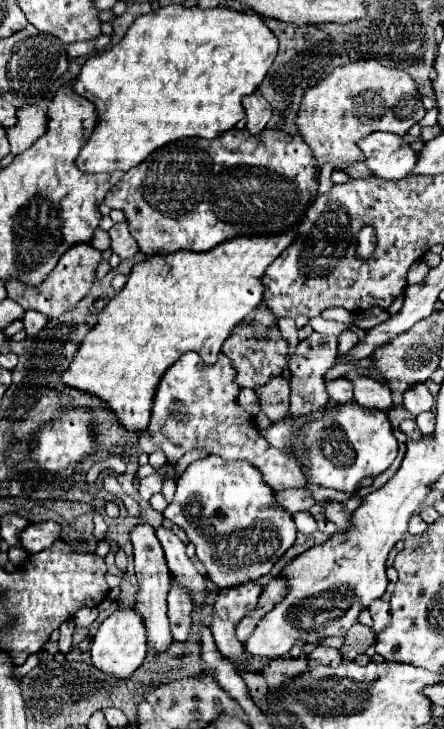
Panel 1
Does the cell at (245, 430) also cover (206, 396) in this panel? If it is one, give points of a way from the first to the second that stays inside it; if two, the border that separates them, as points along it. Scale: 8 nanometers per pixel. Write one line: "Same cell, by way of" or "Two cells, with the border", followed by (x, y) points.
Same cell, by way of (243, 420), (211, 407)

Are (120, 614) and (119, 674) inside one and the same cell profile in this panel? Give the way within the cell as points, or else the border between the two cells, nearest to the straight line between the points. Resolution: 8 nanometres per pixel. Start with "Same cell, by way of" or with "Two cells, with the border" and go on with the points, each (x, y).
Same cell, by way of (121, 644)

